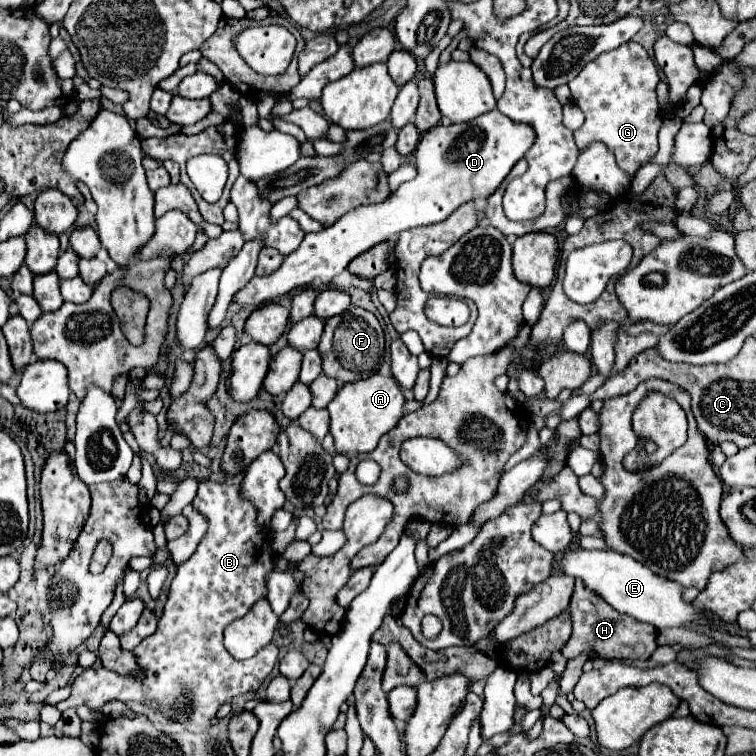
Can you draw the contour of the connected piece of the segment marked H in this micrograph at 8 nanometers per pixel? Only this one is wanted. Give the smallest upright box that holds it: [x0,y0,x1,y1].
[565,581,657,661]

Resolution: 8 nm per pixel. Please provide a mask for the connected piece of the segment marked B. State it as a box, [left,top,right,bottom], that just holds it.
[55,481,279,731]

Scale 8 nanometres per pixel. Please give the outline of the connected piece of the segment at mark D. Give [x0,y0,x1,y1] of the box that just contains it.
[235,109,535,307]

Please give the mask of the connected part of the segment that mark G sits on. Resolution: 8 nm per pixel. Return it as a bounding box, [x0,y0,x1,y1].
[569,41,663,175]

